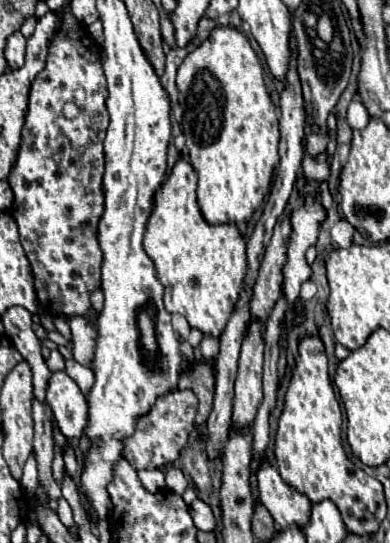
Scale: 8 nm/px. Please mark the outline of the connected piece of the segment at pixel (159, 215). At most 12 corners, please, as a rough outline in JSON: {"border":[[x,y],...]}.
{"border":[[180,158],[148,248],[164,308],[220,338],[244,290],[246,240],[210,226]]}

